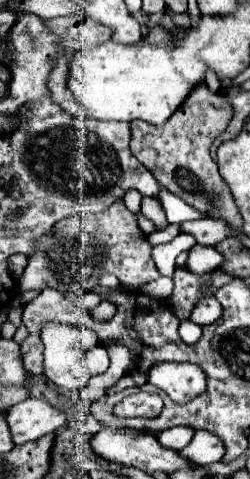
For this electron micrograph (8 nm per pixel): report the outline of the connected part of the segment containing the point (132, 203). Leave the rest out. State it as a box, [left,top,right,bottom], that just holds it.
[124,191,142,213]

